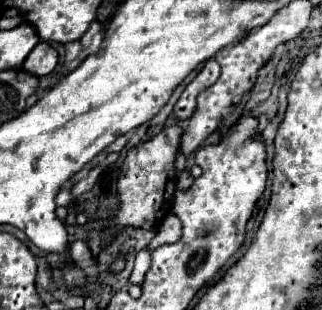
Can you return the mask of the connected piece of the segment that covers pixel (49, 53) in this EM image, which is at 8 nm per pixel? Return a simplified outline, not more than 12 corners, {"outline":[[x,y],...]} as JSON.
{"outline":[[39,42],[23,62],[35,76],[49,74],[57,64],[57,52]]}

